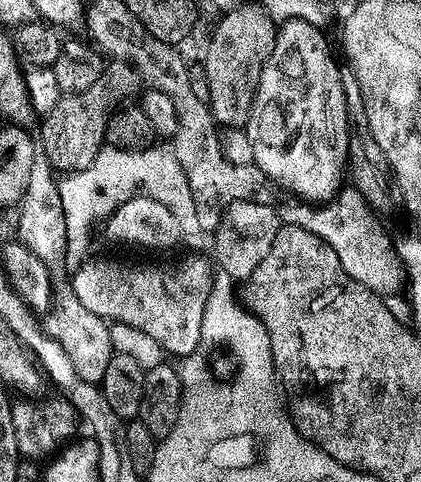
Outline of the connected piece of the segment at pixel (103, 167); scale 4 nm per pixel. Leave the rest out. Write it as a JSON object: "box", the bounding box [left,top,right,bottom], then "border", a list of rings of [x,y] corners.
{"box":[58,144,197,258],"border":[[[159,144],[149,150],[100,150],[95,162],[81,172],[64,174],[58,179],[59,196],[63,205],[65,228],[67,229],[67,254],[85,258],[81,249],[87,242],[91,225],[102,223],[121,204],[140,195],[157,200],[177,216],[184,228],[197,223],[197,208],[193,204],[193,192],[189,192],[189,180],[177,160],[174,149],[162,150]]]}

